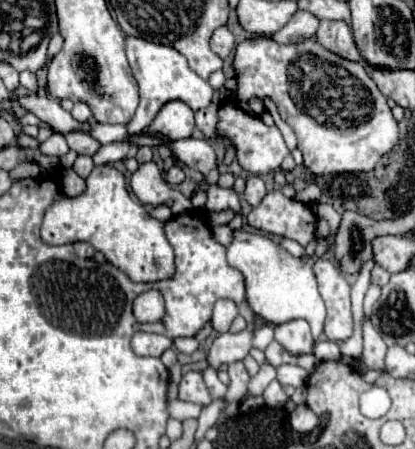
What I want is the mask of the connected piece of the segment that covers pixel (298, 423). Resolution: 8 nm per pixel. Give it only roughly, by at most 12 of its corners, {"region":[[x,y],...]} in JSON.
{"region":[[301,404],[290,413],[290,425],[298,433],[310,433],[318,417]]}

